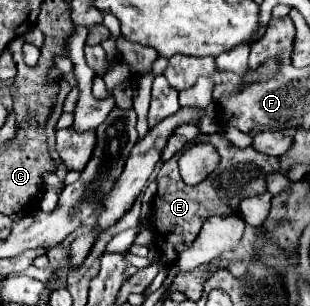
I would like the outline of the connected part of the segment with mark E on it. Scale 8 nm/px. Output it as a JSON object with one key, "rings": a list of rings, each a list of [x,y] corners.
{"rings":[[[204,135],[204,143],[212,143],[212,147],[220,155],[220,163],[212,175],[208,175],[198,185],[186,185],[178,173],[178,155],[174,155],[170,161],[164,161],[156,175],[158,191],[152,201],[152,215],[154,215],[154,233],[156,237],[162,237],[164,241],[174,241],[180,247],[188,249],[196,241],[196,235],[202,227],[202,223],[214,215],[228,217],[238,215],[240,201],[246,197],[256,197],[266,193],[266,177],[270,173],[280,173],[280,161],[278,157],[270,157],[264,153],[254,151],[252,147],[236,149],[230,141],[226,141],[222,135]]]}

